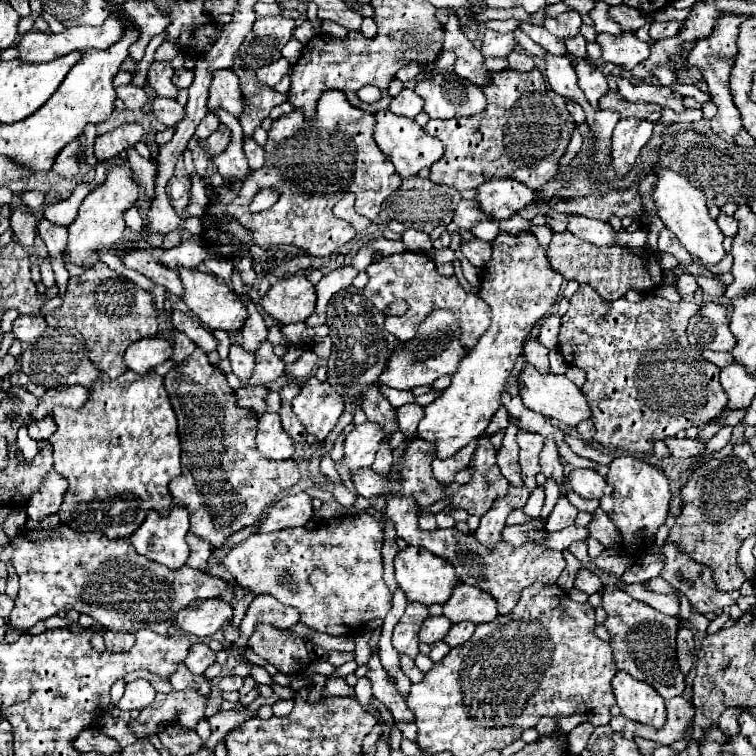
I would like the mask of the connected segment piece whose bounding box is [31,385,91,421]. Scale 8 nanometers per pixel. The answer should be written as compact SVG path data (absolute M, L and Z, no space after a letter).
M59 385L59 387L47 389L47 393L41 397L39 407L31 413L31 416L33 420L38 421L43 415L51 413L55 405L79 409L89 399L89 393L91 393L91 389L87 389L83 385Z

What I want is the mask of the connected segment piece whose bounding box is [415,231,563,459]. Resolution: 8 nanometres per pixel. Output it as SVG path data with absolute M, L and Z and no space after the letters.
M501 231L491 241L491 249L493 255L481 273L479 291L479 297L491 307L491 325L479 343L469 349L467 357L461 359L459 369L451 375L451 385L443 389L433 403L423 407L423 419L415 433L415 437L435 445L439 459L451 457L487 429L501 405L501 395L515 367L515 359L523 353L523 343L533 325L551 313L563 285L563 277L551 271L545 249L531 231L519 231L519 235Z

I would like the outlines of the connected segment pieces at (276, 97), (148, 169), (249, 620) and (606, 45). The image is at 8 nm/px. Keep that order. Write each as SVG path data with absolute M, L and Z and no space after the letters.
M235 59L233 63L233 71L239 75L241 81L241 89L243 89L243 97L245 97L245 109L243 115L239 119L245 137L251 137L253 131L261 125L261 121L265 117L269 117L271 109L281 105L283 101L287 101L287 95L277 93L273 87L263 85L253 71L249 69L241 69L241 61Z
M133 147L127 149L129 155L129 163L131 169L135 171L141 189L149 197L150 201L153 199L153 185L155 185L155 173L157 173L157 161L155 159L143 159L139 153L135 153Z
M269 595L255 597L247 609L245 619L239 625L239 639L235 641L235 645L227 647L227 651L233 653L235 647L239 647L239 651L243 651L243 647L247 645L249 637L253 635L253 631L259 623L269 623L277 629L289 629L291 625L299 623L299 613L293 607L279 603L277 599L273 599Z
M599 33L597 43L603 49L603 59L615 65L623 65L625 69L633 69L637 63L647 59L649 43L635 37L635 33L623 33L613 37L609 33Z

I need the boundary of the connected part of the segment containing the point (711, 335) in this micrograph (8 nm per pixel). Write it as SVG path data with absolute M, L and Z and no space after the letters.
M705 301L701 309L689 319L687 337L689 343L701 351L731 351L735 347L735 337L729 331L727 311L723 305L713 301Z

